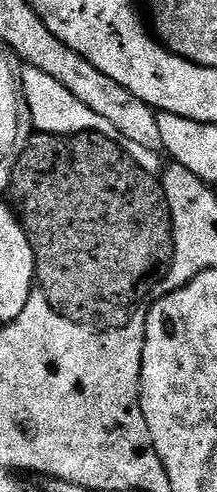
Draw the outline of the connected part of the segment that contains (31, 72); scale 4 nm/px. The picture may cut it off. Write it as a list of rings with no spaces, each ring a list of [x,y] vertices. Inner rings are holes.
[[[22,65],[19,70],[19,81],[21,94],[25,97],[27,118],[34,131],[43,134],[98,134],[107,140],[119,143],[122,152],[132,162],[139,164],[139,168],[143,168],[143,172],[154,176],[160,175],[163,161],[161,162],[162,155],[158,151],[142,148],[140,144],[135,144],[135,140],[122,138],[119,128],[115,128],[115,124],[111,124],[111,120],[99,116],[99,112],[91,112],[91,108],[87,108],[87,104],[83,104],[83,100],[71,96],[71,92],[67,92],[67,88],[63,88],[63,84],[59,84],[59,80],[51,80],[51,76],[47,76],[47,72],[39,72],[39,68],[34,66]]]

